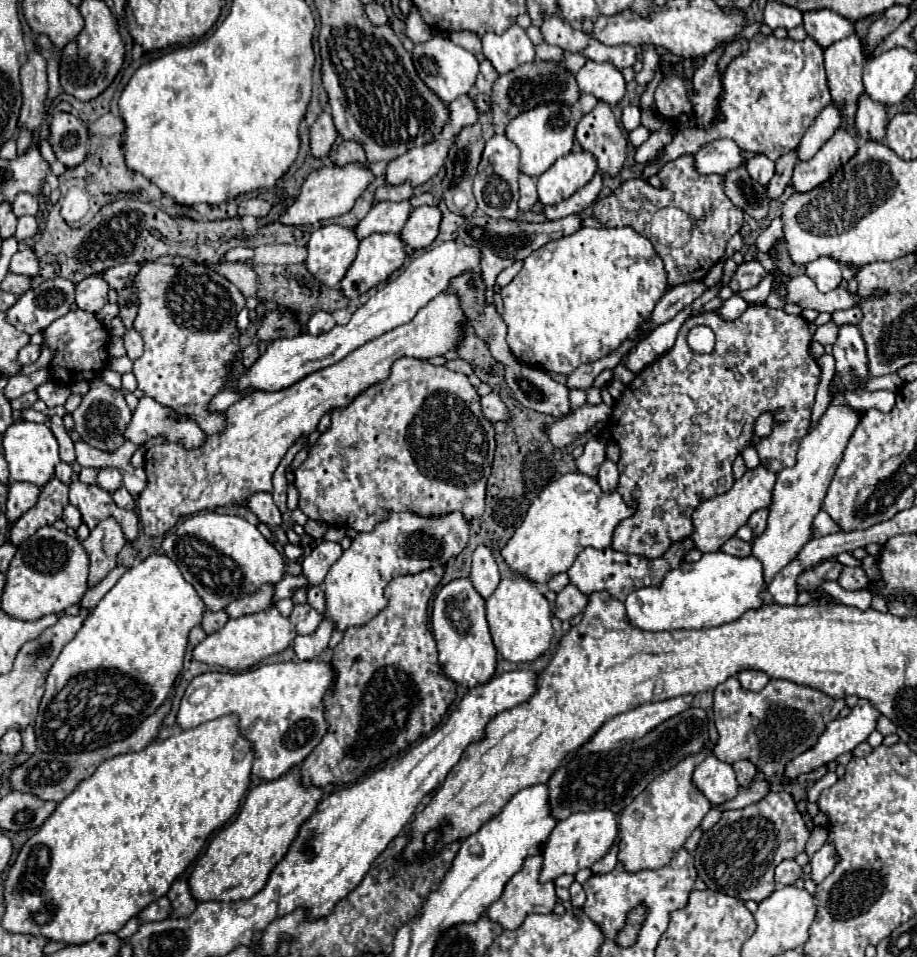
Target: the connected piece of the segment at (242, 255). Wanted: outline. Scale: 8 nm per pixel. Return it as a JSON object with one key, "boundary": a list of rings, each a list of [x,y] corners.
{"boundary":[[[234,247],[234,249],[230,249],[230,251],[222,257],[222,261],[226,261],[226,263],[234,263],[234,261],[250,259],[252,255],[254,255],[254,251],[248,249],[248,247]]]}

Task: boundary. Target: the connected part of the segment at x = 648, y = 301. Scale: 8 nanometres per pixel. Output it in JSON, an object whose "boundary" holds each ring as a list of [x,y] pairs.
{"boundary":[[[582,227],[574,235],[550,241],[534,251],[524,259],[522,271],[502,289],[502,319],[508,325],[508,345],[530,367],[570,375],[578,365],[594,363],[616,351],[624,341],[636,339],[666,289],[666,269],[650,239],[638,235],[632,227]]]}

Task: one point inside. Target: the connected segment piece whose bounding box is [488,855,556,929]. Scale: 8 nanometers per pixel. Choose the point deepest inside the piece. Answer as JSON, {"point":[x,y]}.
{"point":[524,894]}

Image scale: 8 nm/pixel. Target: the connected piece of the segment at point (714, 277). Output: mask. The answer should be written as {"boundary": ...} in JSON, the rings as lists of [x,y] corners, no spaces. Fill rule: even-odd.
{"boundary":[[[716,263],[716,265],[714,265],[704,277],[704,284],[708,287],[714,287],[718,282],[720,282],[723,276],[723,267],[724,263]]]}

